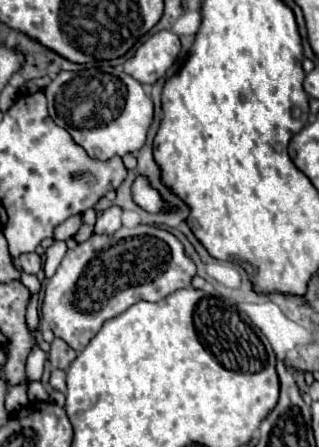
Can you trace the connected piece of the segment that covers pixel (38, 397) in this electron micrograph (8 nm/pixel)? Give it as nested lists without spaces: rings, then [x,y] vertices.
[[[29,383],[29,399],[31,401],[47,401],[49,393],[41,383]]]

